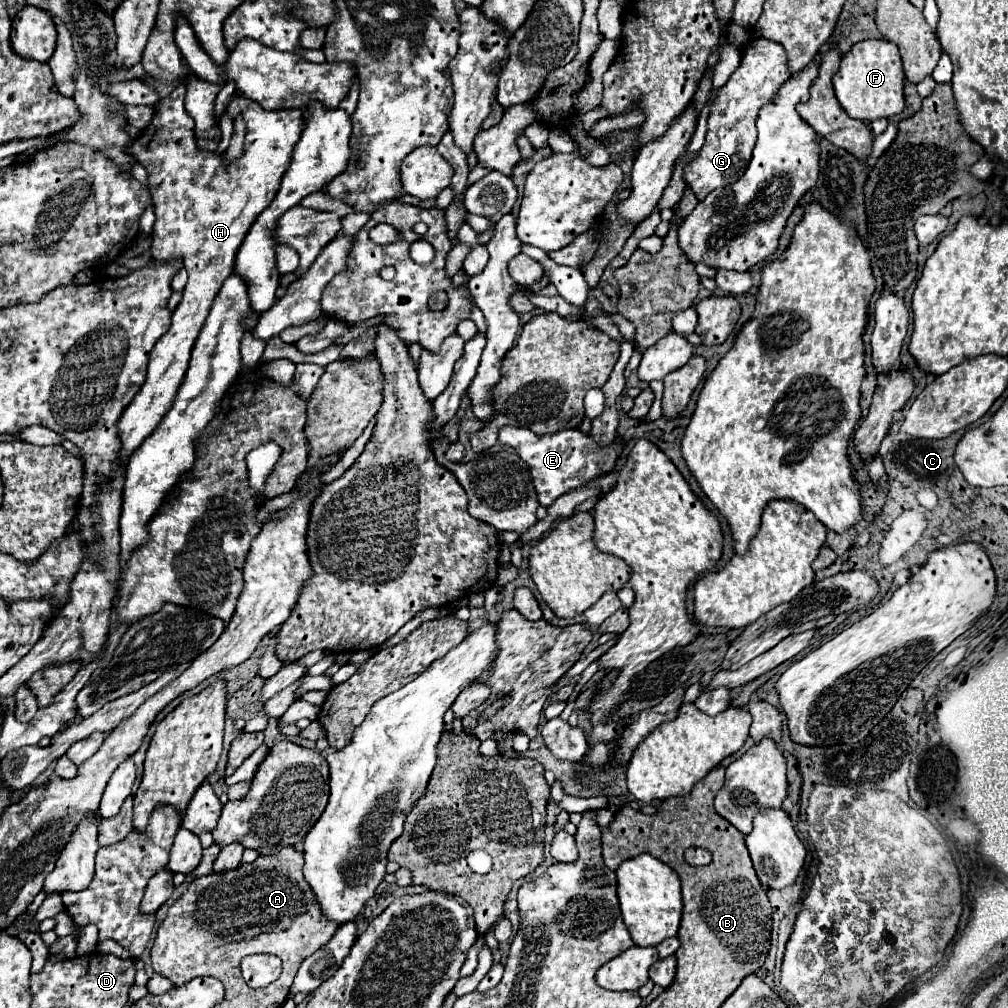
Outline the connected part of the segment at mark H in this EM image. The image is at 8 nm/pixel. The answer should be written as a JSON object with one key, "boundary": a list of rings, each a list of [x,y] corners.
{"boundary":[[[179,84],[167,98],[163,98],[155,106],[155,116],[151,124],[129,144],[133,148],[127,148],[129,152],[135,154],[139,164],[145,166],[149,178],[149,190],[153,196],[153,206],[155,206],[155,226],[153,226],[153,246],[151,246],[151,258],[155,262],[169,262],[169,260],[181,260],[183,268],[189,274],[187,286],[183,290],[183,300],[173,312],[173,324],[165,336],[155,344],[151,358],[149,358],[149,370],[147,370],[147,380],[139,394],[133,398],[133,402],[125,408],[123,416],[119,418],[119,436],[123,440],[121,448],[121,462],[127,462],[129,456],[135,452],[135,448],[157,428],[165,412],[173,406],[177,388],[181,386],[181,380],[185,376],[185,368],[189,366],[189,356],[193,350],[193,344],[207,320],[209,308],[221,290],[221,284],[225,282],[227,276],[233,274],[233,260],[237,254],[237,248],[241,246],[241,240],[245,238],[245,232],[249,232],[253,220],[271,204],[273,196],[277,194],[277,186],[281,184],[281,176],[285,174],[289,162],[291,162],[291,152],[297,140],[301,138],[303,132],[303,114],[301,110],[277,110],[277,112],[265,112],[261,106],[251,102],[249,98],[233,98],[229,104],[229,116],[235,118],[237,114],[243,116],[247,124],[247,136],[245,136],[245,154],[231,162],[223,164],[223,156],[217,156],[215,152],[199,152],[197,150],[197,140],[193,134],[193,118],[187,116],[183,108],[183,94],[185,86]]]}

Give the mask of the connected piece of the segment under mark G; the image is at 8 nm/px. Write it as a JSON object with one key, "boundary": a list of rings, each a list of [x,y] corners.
{"boundary":[[[755,38],[743,50],[739,68],[731,74],[727,84],[721,90],[717,90],[717,98],[711,104],[705,144],[699,150],[699,156],[685,168],[685,182],[693,188],[697,200],[705,200],[705,196],[715,188],[733,184],[743,176],[757,140],[757,112],[765,104],[765,100],[773,100],[777,88],[781,88],[781,84],[789,76],[791,70],[787,66],[787,52],[781,44],[765,38]]]}

